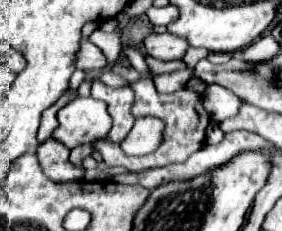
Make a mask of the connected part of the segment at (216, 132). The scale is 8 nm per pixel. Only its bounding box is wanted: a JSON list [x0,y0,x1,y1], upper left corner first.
[206,121,224,145]

